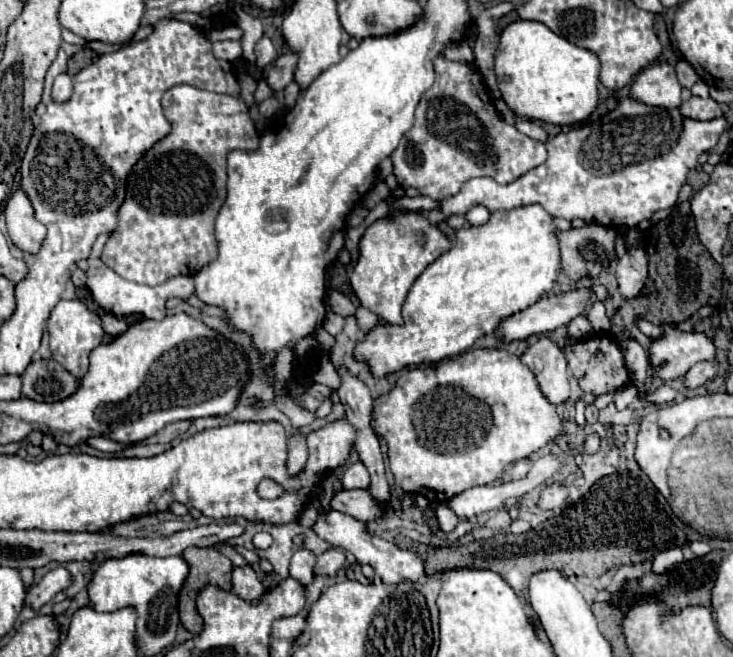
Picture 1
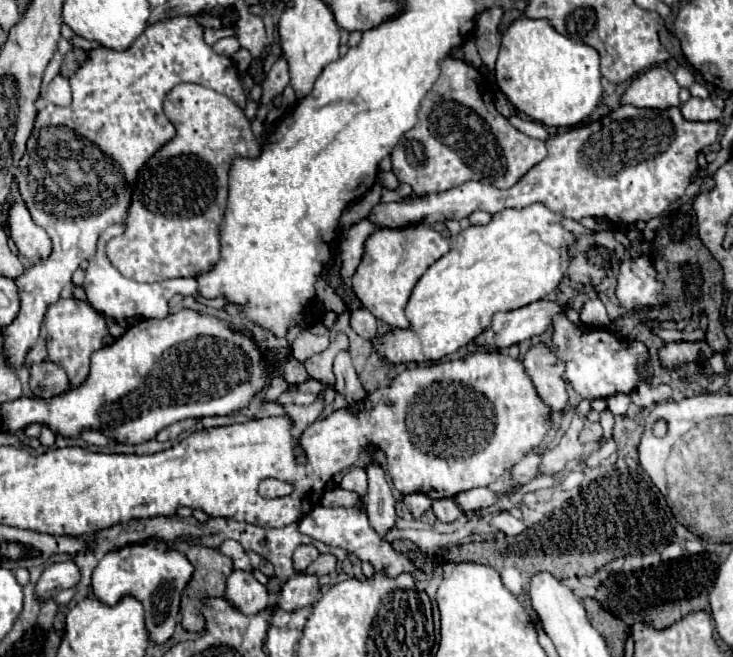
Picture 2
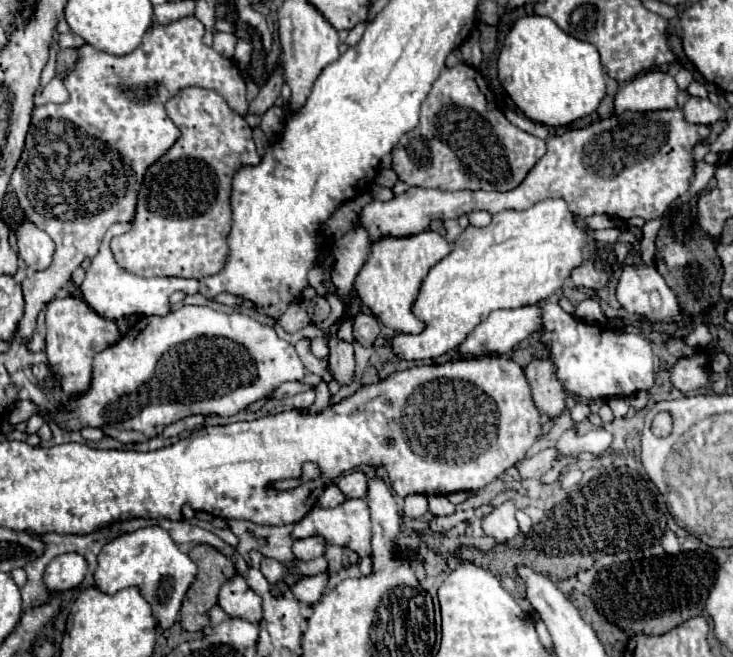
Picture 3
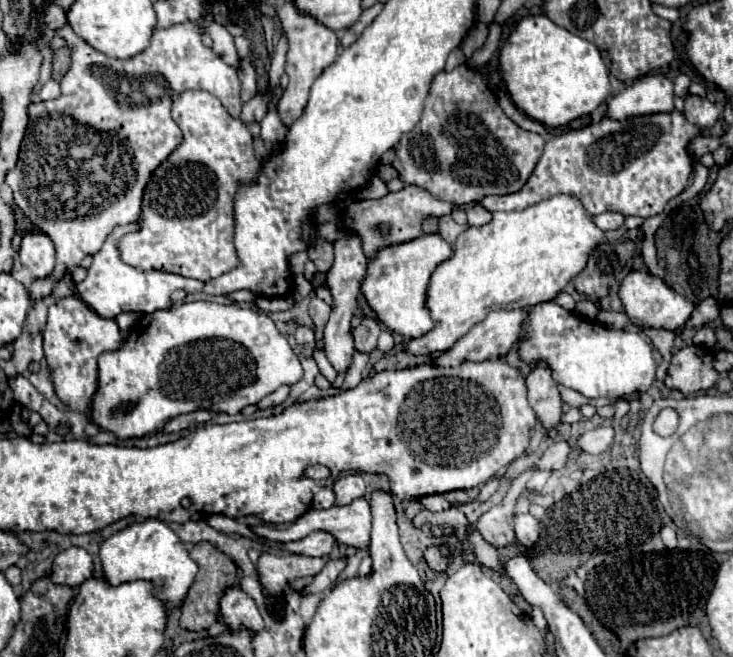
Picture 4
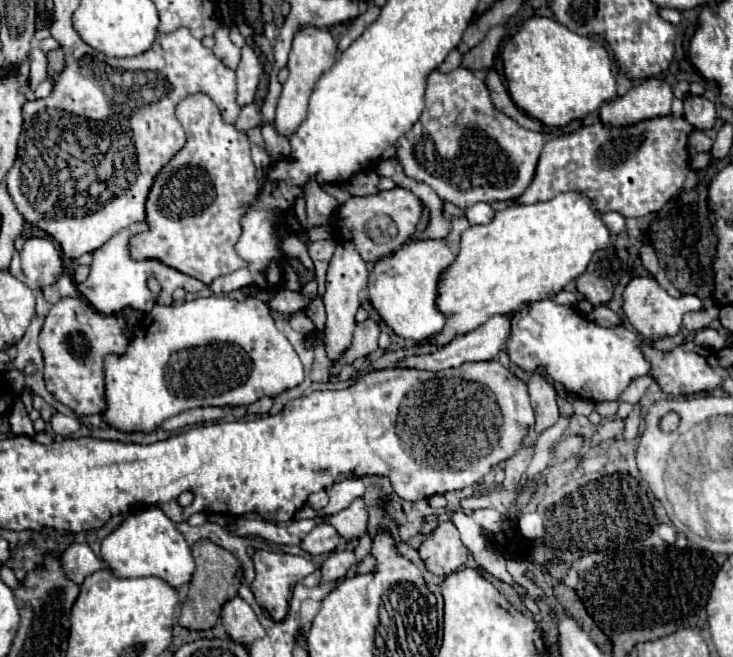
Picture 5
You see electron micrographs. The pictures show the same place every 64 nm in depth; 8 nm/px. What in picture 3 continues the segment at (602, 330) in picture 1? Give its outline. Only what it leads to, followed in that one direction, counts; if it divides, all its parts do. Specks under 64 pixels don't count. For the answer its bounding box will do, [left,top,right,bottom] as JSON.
[574,298,606,324]

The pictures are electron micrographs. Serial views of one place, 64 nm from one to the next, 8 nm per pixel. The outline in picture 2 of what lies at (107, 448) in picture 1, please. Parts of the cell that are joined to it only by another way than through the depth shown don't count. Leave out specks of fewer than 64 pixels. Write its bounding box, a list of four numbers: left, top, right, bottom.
[80,430,110,446]

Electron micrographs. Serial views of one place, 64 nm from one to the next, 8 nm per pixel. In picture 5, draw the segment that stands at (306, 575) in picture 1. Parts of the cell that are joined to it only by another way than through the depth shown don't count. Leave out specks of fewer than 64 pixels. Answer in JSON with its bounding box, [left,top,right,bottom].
[302,524,340,554]

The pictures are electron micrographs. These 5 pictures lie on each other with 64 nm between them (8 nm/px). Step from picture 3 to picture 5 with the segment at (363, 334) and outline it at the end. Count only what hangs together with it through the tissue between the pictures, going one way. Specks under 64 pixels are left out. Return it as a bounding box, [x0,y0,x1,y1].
[330,320,380,376]

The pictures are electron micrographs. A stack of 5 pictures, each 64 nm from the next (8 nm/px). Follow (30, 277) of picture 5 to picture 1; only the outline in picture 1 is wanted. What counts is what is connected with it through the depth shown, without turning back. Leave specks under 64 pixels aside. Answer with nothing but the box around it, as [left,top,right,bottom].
[4,190,46,254]

